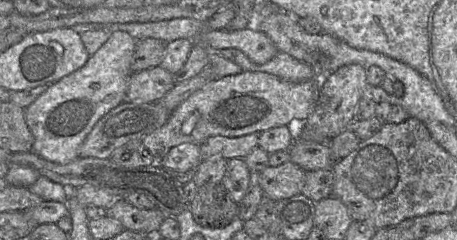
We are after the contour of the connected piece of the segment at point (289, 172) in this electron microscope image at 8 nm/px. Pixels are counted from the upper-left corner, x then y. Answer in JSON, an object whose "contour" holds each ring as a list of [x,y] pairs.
{"contour":[[[290,160],[277,167],[268,165],[259,173],[263,195],[278,201],[301,194],[306,172]]]}

